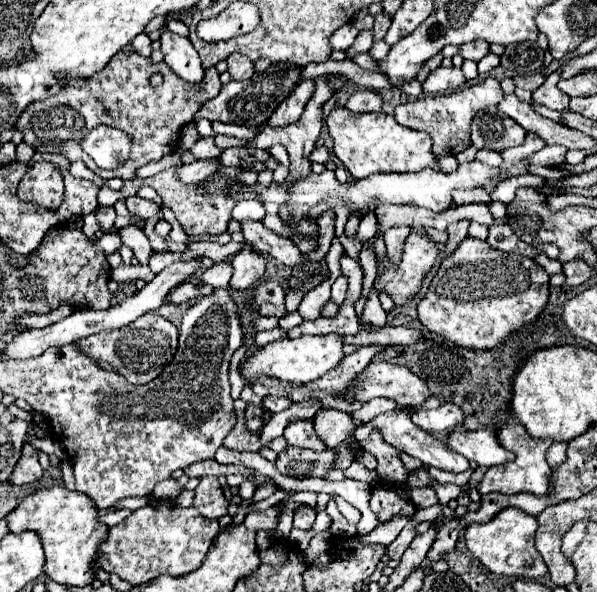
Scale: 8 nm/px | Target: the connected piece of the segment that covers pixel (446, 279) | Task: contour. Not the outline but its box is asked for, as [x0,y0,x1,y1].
[418,236,550,350]

